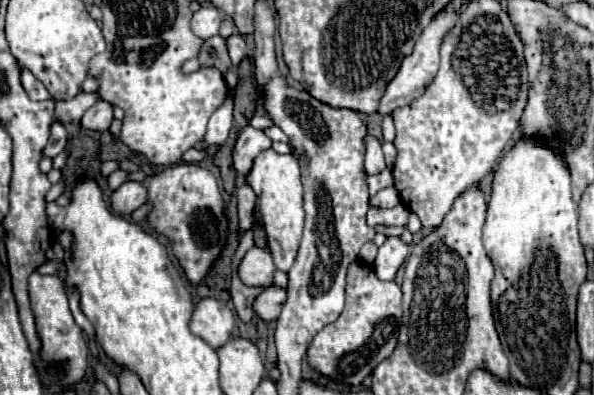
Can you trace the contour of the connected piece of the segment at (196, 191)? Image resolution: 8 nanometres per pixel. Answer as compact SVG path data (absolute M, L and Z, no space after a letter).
M179 163L155 175L147 175L143 185L147 185L147 203L151 205L151 211L147 213L149 225L171 241L173 255L183 267L187 281L199 285L221 257L229 237L229 225L223 213L223 195L215 175L195 163Z

